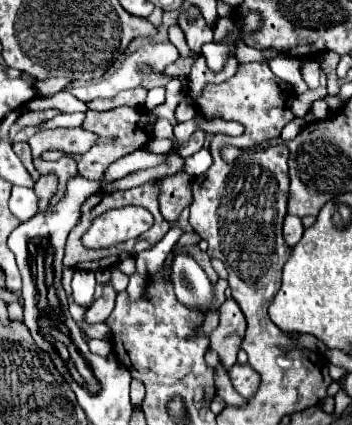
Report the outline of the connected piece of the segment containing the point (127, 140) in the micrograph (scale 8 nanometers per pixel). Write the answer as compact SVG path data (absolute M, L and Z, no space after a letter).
M119 107L115 111L107 111L107 113L97 113L97 111L87 111L85 113L85 121L81 123L81 127L85 131L91 131L97 135L97 143L93 143L93 147L83 153L77 155L77 169L85 179L93 179L93 181L101 181L101 175L105 171L107 165L111 165L113 161L141 149L143 145L149 143L149 139L153 137L153 123L155 119L149 115L149 111L139 109L139 107Z

